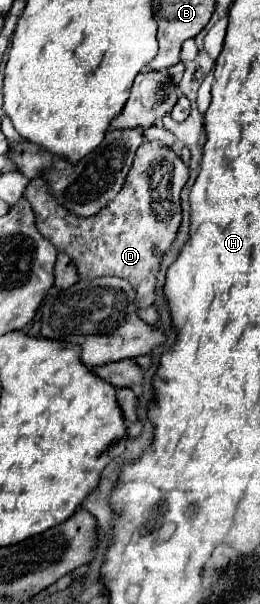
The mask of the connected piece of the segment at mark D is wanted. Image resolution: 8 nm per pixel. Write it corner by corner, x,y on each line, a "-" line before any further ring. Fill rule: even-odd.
142,142
120,194
92,218
76,218
76,214
68,214
68,210
52,198
44,178
34,178
24,196
32,204
40,234
48,238
58,252
68,254
76,262
82,280
120,276
136,288
138,306
148,308
156,300
154,288
162,256
176,240
182,222
180,192
186,180
188,168
174,150
162,142

